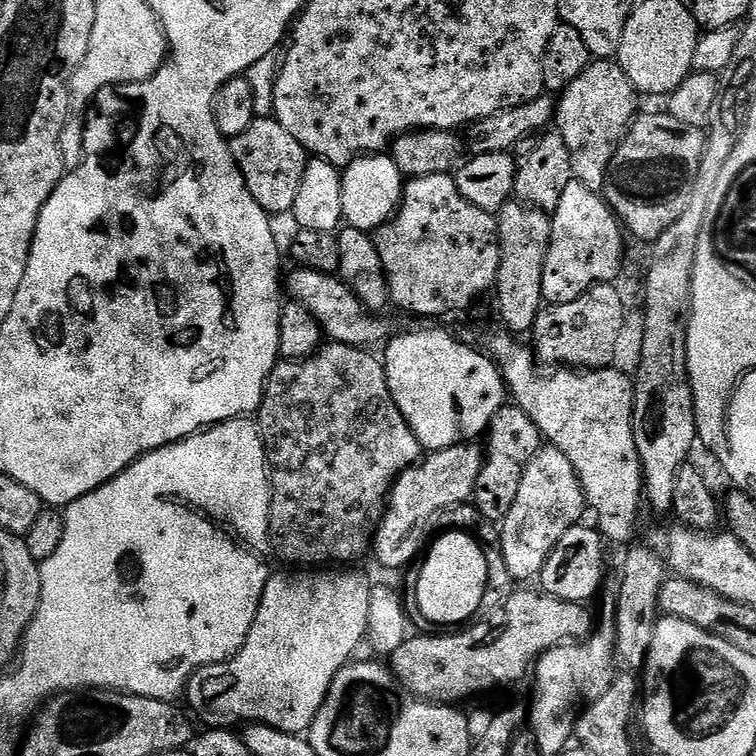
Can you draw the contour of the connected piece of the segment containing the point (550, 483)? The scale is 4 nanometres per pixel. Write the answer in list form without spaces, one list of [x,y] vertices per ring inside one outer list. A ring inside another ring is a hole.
[[[544,446],[519,477],[510,503],[508,513],[503,513],[504,525],[500,528],[504,568],[516,580],[535,581],[546,558],[550,558],[554,546],[558,546],[558,538],[583,521],[580,519],[586,513],[584,486],[570,458],[562,450]]]

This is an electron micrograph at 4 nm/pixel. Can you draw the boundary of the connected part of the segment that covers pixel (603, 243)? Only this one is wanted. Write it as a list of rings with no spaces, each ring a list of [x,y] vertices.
[[[573,178],[566,190],[562,190],[562,202],[558,202],[551,218],[552,241],[542,270],[545,305],[574,302],[574,298],[595,284],[607,284],[617,279],[615,276],[624,264],[626,232],[600,192],[592,192]]]

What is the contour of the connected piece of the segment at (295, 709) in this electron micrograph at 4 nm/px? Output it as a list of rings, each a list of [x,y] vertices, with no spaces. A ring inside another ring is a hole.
[[[284,570],[288,572],[280,572],[277,576],[269,575],[264,581],[264,593],[260,599],[260,605],[256,611],[254,622],[250,626],[250,634],[246,638],[246,642],[236,653],[228,660],[223,660],[217,664],[207,664],[204,668],[199,668],[196,673],[188,680],[186,689],[186,697],[188,696],[187,707],[196,711],[195,719],[201,720],[204,726],[208,728],[227,728],[231,729],[232,724],[243,725],[248,724],[265,724],[271,728],[277,728],[283,732],[295,732],[304,734],[309,731],[314,722],[314,718],[318,714],[318,710],[322,706],[322,702],[328,697],[328,692],[332,688],[334,678],[340,673],[341,668],[350,663],[357,655],[356,647],[360,643],[365,643],[368,635],[368,619],[370,618],[370,602],[373,585],[368,584],[368,580],[358,573],[352,572],[356,570]]]

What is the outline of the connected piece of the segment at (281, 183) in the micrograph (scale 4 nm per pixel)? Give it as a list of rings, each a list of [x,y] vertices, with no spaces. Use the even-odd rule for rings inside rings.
[[[257,118],[250,127],[242,130],[242,134],[234,137],[231,145],[242,178],[250,194],[254,194],[254,202],[269,214],[291,213],[298,198],[298,186],[302,186],[302,174],[310,159],[310,153],[301,146],[298,138],[292,137],[286,126],[274,118]]]

